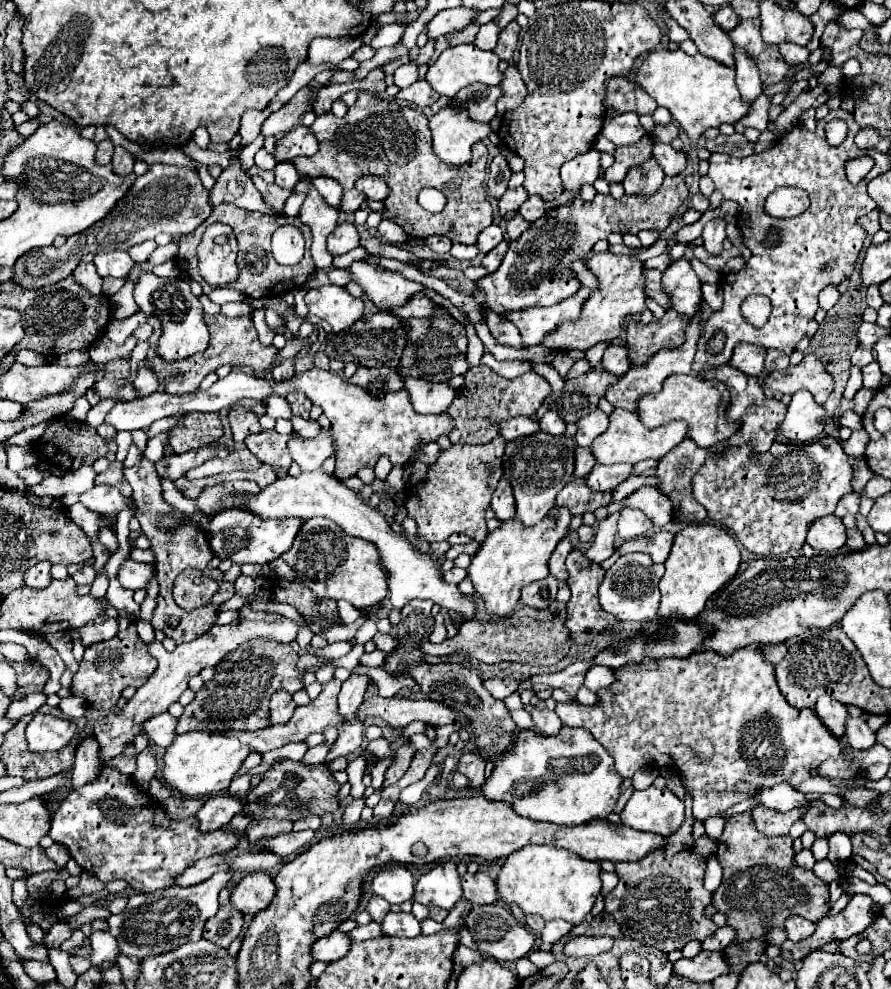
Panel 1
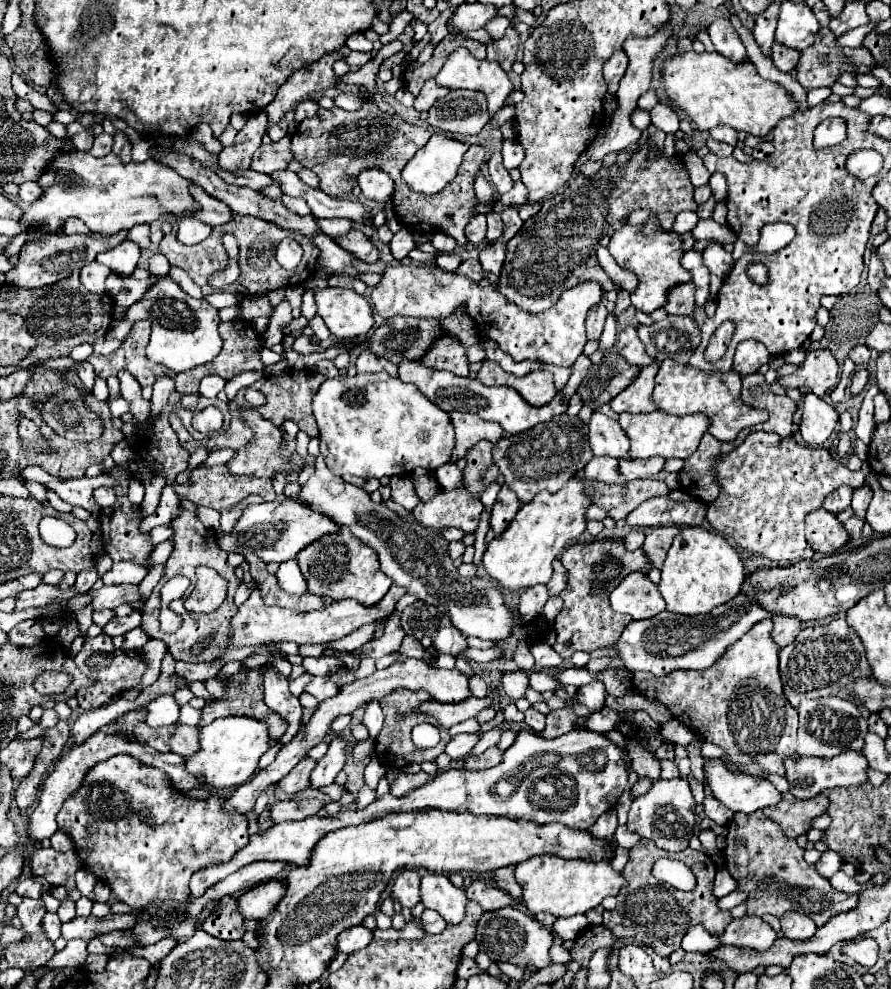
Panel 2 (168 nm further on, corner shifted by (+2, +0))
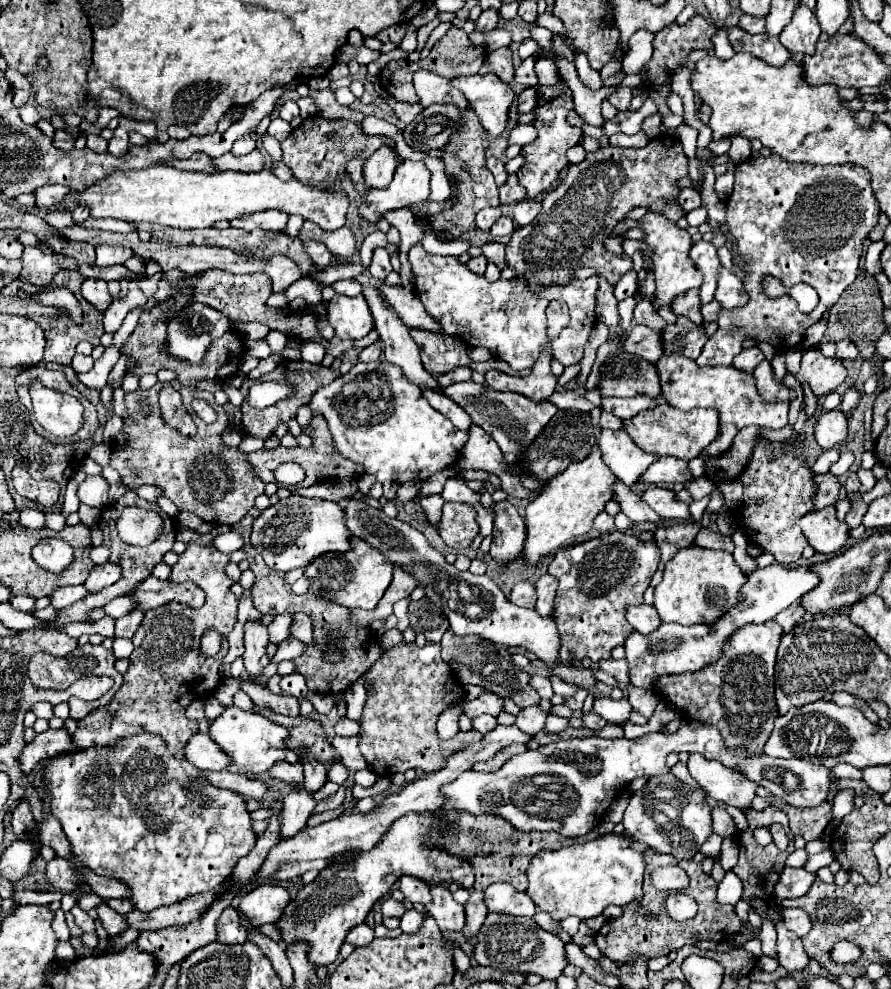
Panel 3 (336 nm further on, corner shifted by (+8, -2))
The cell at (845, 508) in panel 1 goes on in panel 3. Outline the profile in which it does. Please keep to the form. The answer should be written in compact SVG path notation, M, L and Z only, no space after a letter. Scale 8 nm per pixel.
M818 474L816 476L816 494L812 498L814 508L820 510L824 506L836 504L838 502L838 490L840 490L840 480L832 474Z

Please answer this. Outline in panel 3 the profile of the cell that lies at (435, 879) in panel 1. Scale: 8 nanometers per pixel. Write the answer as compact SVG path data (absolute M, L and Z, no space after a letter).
M432 886L432 904L426 906L426 912L430 912L434 916L434 920L438 922L438 926L444 930L456 930L460 932L466 926L466 914L464 914L464 906L458 904L450 890L444 886Z

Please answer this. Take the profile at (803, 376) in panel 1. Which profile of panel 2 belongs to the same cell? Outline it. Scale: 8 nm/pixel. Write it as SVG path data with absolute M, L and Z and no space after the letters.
M808 350L804 364L796 368L790 376L780 376L778 384L782 388L810 388L818 398L824 398L838 384L840 366L830 350Z

